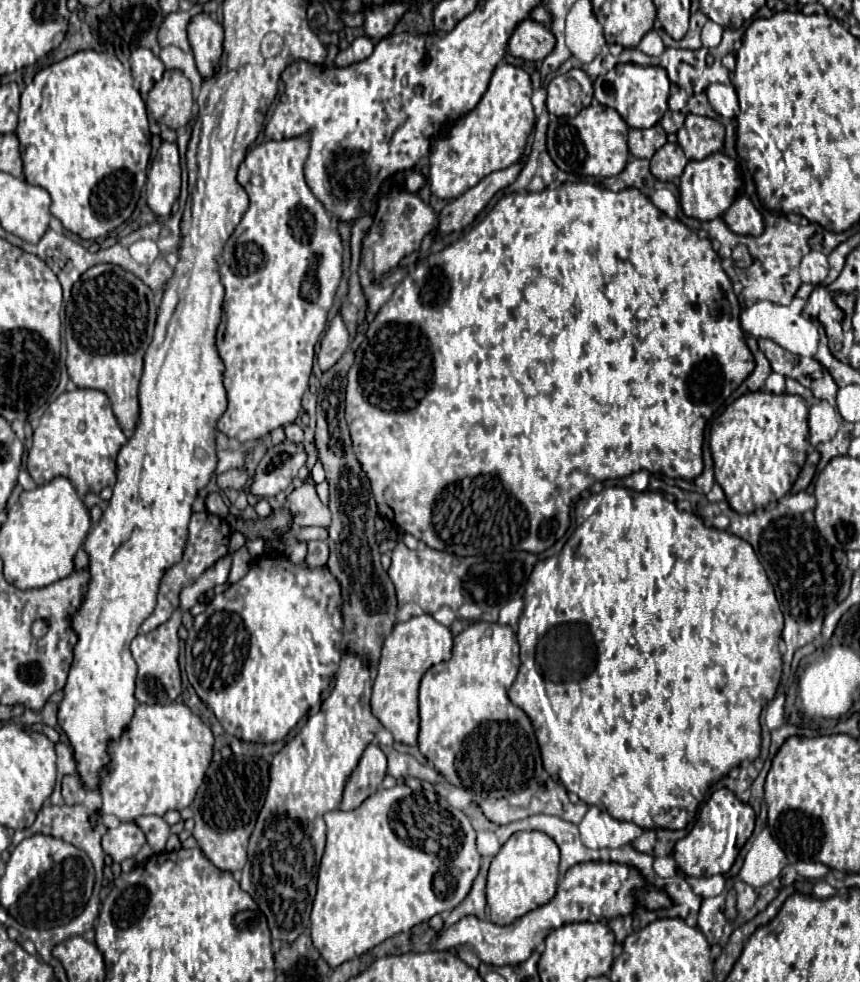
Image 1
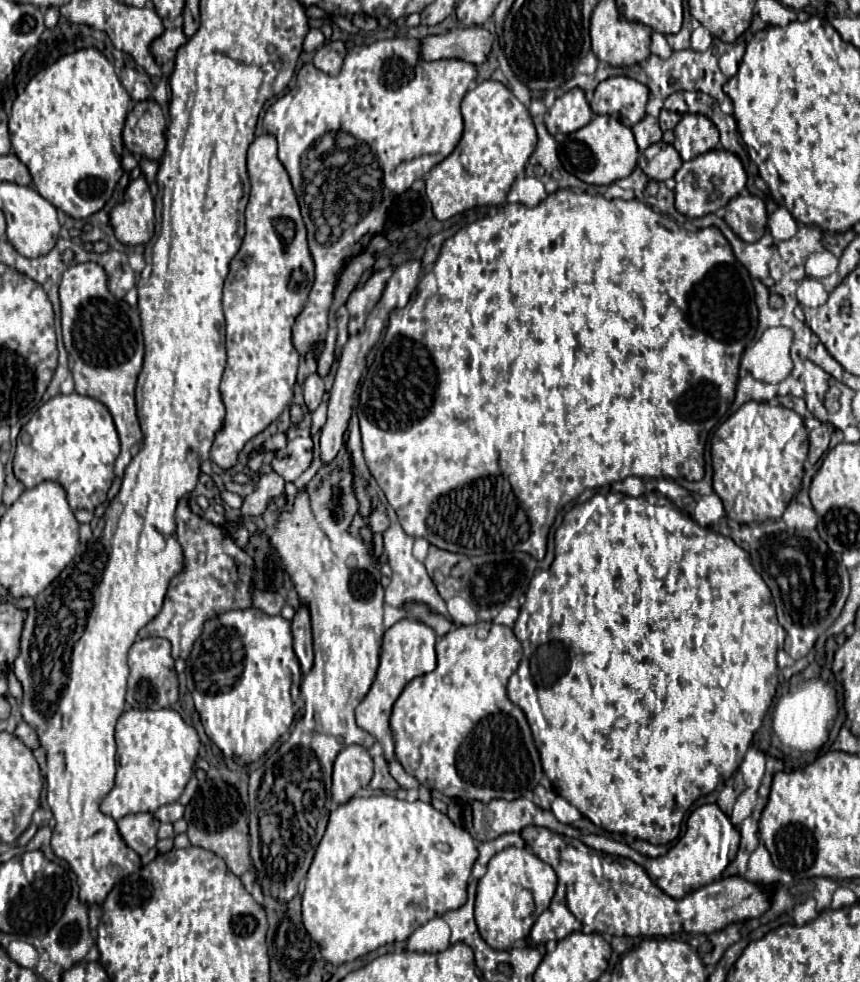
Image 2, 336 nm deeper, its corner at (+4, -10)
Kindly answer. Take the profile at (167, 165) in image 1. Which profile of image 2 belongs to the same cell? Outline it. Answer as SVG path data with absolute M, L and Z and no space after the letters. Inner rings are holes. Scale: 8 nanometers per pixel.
M145 177L135 179L123 197L123 203L117 203L109 213L109 225L113 225L115 237L123 245L145 245L155 231L155 215L153 215L153 197L145 183Z

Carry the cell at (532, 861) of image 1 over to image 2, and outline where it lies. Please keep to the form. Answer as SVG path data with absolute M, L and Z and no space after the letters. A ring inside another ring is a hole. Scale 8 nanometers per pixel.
M509 847L499 851L489 865L487 873L479 879L475 899L475 919L481 937L495 951L507 951L511 945L529 935L537 917L549 907L557 889L555 871L529 849Z

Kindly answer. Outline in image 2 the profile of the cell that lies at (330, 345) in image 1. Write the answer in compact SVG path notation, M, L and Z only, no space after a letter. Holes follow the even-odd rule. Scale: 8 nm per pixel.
M307 377L305 379L303 397L305 397L305 407L309 409L309 413L313 413L319 407L323 393L325 393L325 385L323 385L321 377Z

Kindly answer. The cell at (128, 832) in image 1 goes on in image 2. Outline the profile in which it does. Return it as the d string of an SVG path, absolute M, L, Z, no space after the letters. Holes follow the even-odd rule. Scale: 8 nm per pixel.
M133 813L117 821L123 841L139 855L145 855L157 843L159 821L151 813Z

